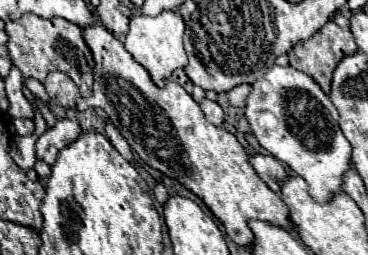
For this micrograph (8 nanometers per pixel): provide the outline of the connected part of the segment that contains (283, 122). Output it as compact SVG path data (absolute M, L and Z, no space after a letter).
M273 65L251 85L245 119L261 147L307 181L315 201L325 203L341 189L343 173L351 169L351 145L339 129L335 105L313 77L291 65Z

